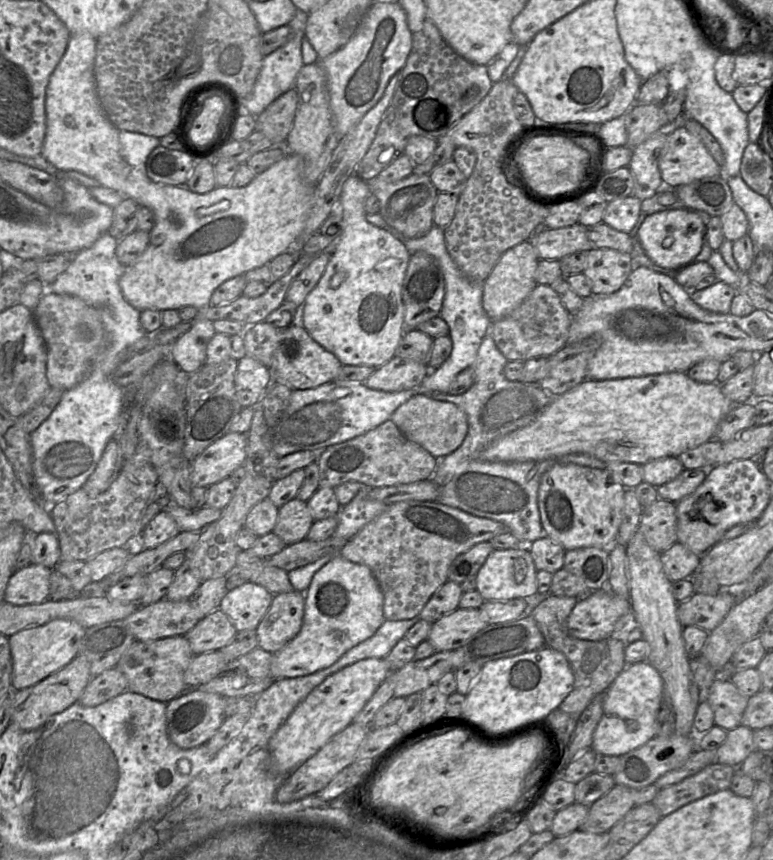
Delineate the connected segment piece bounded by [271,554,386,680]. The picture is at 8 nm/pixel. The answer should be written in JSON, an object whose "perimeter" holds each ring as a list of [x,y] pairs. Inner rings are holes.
{"perimeter":[[[334,555],[313,576],[305,592],[299,633],[274,653],[271,673],[275,680],[313,674],[335,663],[349,649],[370,638],[386,620],[384,597],[369,567]]]}

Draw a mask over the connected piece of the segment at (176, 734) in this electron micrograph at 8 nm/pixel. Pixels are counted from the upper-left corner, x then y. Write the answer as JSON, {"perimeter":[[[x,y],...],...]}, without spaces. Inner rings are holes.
{"perimeter":[[[196,688],[185,691],[167,703],[166,722],[170,741],[181,749],[204,745],[225,721],[225,698]]]}

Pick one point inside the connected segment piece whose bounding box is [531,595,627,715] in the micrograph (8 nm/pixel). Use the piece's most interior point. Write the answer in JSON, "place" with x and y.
{"place":[595,664]}

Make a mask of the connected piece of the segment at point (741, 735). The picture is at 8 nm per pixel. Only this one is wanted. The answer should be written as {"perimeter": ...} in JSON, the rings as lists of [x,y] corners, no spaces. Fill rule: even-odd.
{"perimeter":[[[738,726],[727,732],[727,737],[716,751],[716,762],[739,767],[756,747],[753,740],[754,730]]]}

